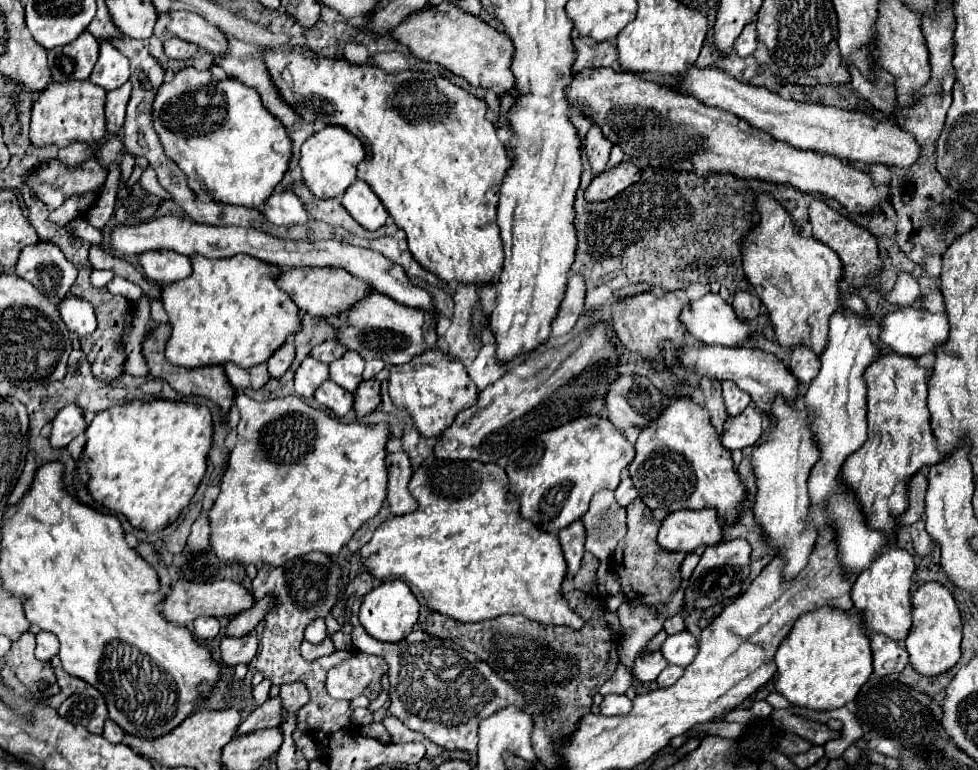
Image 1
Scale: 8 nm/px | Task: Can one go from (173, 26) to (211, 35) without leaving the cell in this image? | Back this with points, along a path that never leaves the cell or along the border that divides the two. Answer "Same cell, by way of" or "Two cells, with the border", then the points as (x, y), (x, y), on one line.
Same cell, by way of (191, 25)

